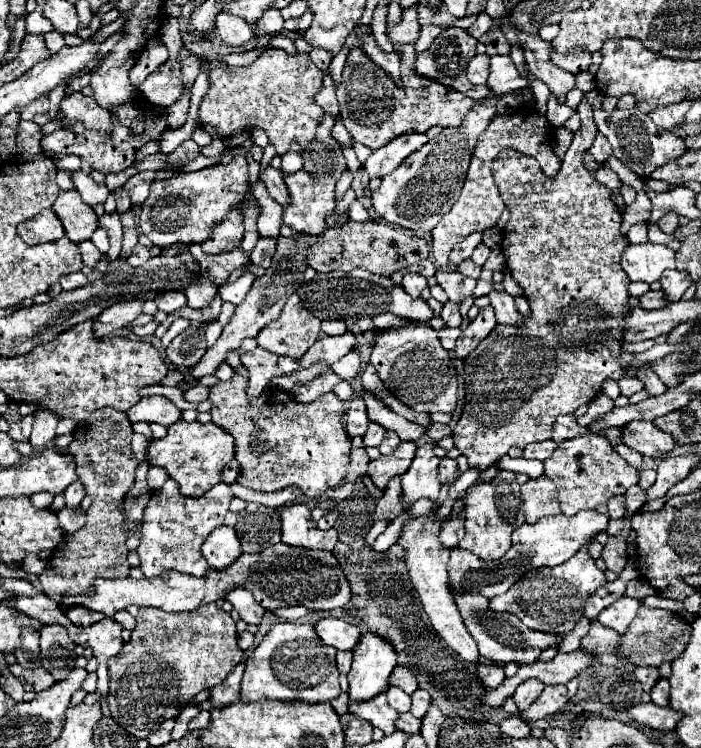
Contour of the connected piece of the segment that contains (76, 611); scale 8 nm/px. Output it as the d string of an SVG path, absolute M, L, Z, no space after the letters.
M74 606L72 610L66 610L66 616L76 626L90 626L92 622L100 622L104 618L104 614L94 612L94 610L84 610L82 606Z

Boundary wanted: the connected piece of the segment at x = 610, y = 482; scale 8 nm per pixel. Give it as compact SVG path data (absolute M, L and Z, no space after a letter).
M584 434L564 440L554 454L544 462L546 476L558 488L558 502L564 516L572 516L578 510L594 510L600 504L608 504L610 498L624 494L630 486L638 484L638 472L628 466L624 458L598 434Z

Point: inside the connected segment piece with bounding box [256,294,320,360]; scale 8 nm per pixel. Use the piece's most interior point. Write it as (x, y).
(296, 330)

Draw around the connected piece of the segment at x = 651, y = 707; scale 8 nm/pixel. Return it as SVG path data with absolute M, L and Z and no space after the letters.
M640 702L636 706L630 708L630 716L638 722L644 724L648 728L656 728L656 730L674 730L676 722L682 718L680 712L672 710L672 708L662 708L656 706L654 702Z

